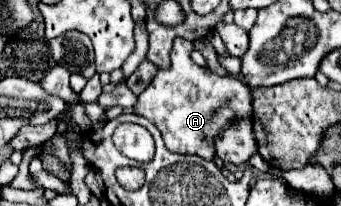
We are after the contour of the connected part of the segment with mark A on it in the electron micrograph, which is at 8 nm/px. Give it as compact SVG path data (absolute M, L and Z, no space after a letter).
M184 38L174 40L174 48L170 54L172 66L168 70L158 70L152 84L138 96L134 112L138 116L148 118L152 124L156 124L156 128L160 130L164 144L170 152L196 154L204 160L214 160L214 154L216 154L214 144L216 144L220 130L226 130L226 128L238 124L240 120L252 120L252 90L248 84L244 84L242 80L238 80L234 76L218 76L212 70L208 70L206 66L194 64L194 60L190 58L192 50L194 50L192 42L188 42Z

